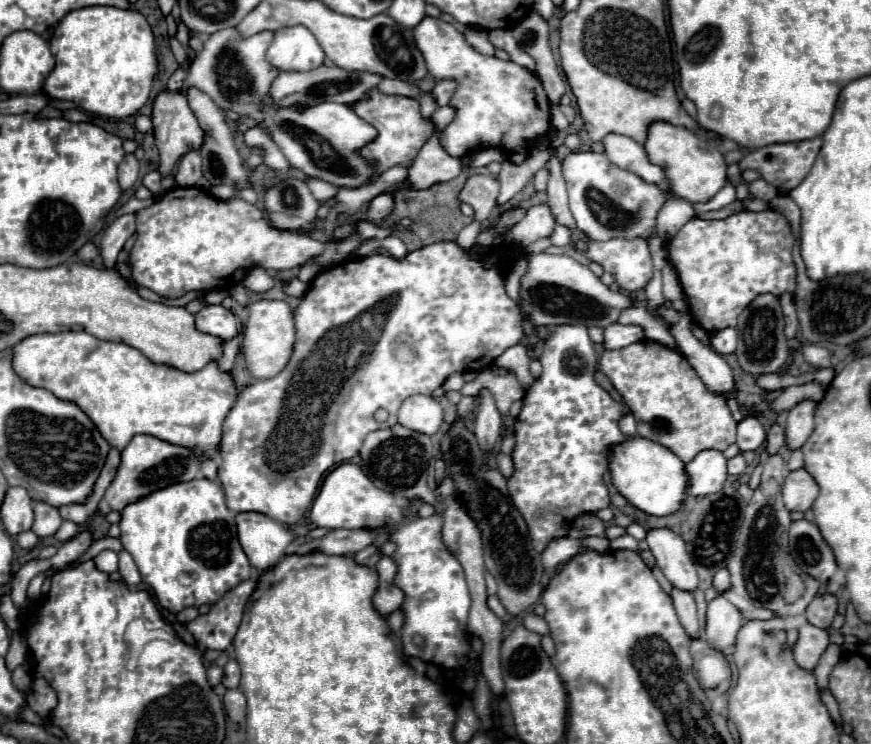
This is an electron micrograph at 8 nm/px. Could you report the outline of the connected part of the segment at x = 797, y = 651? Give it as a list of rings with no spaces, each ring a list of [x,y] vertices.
[[[804,623],[798,629],[798,641],[792,647],[792,653],[794,653],[796,663],[802,669],[812,671],[816,667],[820,655],[824,653],[824,649],[828,647],[828,643],[830,641],[828,641],[826,629],[820,629],[820,627],[814,627],[810,623]]]

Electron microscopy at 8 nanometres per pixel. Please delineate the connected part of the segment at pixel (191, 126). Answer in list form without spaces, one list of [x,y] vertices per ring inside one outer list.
[[[162,91],[156,101],[154,101],[154,113],[152,113],[152,123],[154,123],[154,137],[156,137],[156,147],[160,151],[160,173],[170,175],[172,167],[178,163],[182,155],[186,155],[192,149],[202,147],[202,129],[198,127],[198,119],[194,119],[194,113],[188,107],[188,101],[180,93],[172,91]]]

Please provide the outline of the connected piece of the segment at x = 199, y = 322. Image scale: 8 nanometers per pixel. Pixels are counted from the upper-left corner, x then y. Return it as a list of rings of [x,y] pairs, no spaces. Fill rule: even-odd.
[[[204,305],[196,315],[196,329],[200,333],[208,333],[220,337],[222,341],[230,341],[238,335],[238,317],[224,309],[222,305]]]

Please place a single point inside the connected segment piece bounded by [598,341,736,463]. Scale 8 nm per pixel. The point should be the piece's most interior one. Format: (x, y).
(671, 405)

